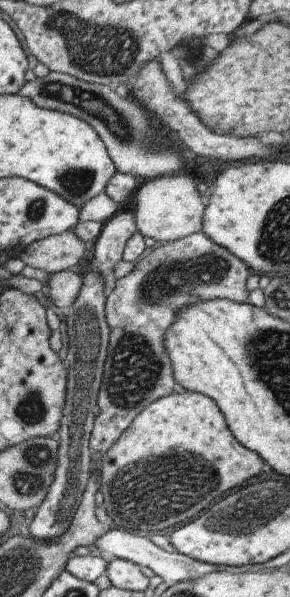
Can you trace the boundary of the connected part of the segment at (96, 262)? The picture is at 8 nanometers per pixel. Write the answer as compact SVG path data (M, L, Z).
M123 210L122 213L107 219L93 243L89 265L96 269L96 273L104 281L106 293L115 283L112 267L120 261L126 241L136 231L133 214Z

